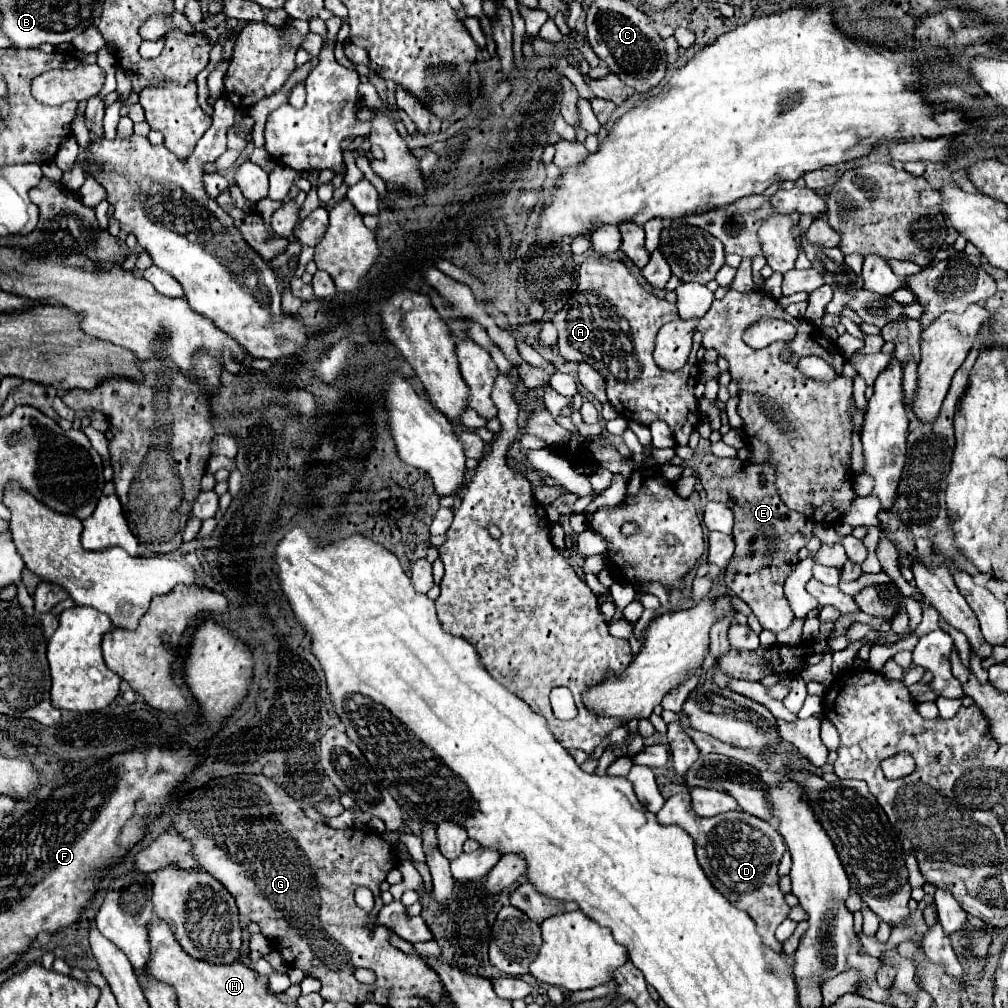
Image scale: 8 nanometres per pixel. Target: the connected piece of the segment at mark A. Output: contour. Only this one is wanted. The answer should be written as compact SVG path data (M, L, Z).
M588 256L580 266L578 290L568 298L564 308L556 312L552 324L558 330L558 352L566 360L586 362L606 380L608 402L626 420L650 424L664 420L678 446L688 444L688 436L700 424L698 400L694 386L700 380L696 352L700 336L694 336L694 346L686 366L678 372L664 372L652 360L654 338L662 324L678 320L678 306L648 292L630 270L604 256Z

